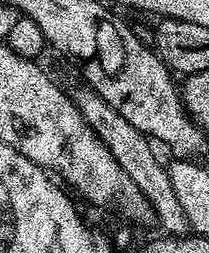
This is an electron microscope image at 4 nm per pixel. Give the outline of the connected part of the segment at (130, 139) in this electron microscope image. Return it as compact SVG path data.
M88 85L80 86L71 91L73 104L77 106L79 113L83 113L83 121L87 121L87 125L91 125L91 129L100 137L103 145L107 145L111 157L119 161L123 173L127 173L127 177L131 177L131 181L139 185L143 197L147 197L147 201L153 207L156 222L161 222L162 232L176 237L190 234L187 215L183 213L179 201L175 198L175 191L171 189L166 164L157 160L157 155L153 152L154 144L149 136L135 129L131 121L119 117L119 113L115 113L111 105L107 105L107 101L103 101L103 97L99 97L99 93L95 93Z

